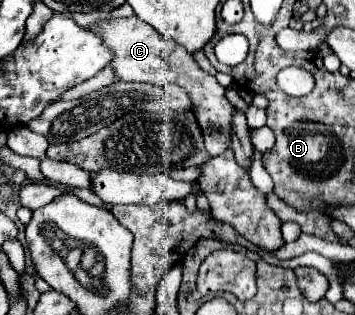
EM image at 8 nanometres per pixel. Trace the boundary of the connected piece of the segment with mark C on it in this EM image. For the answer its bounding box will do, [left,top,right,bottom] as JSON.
[89,16,233,156]

